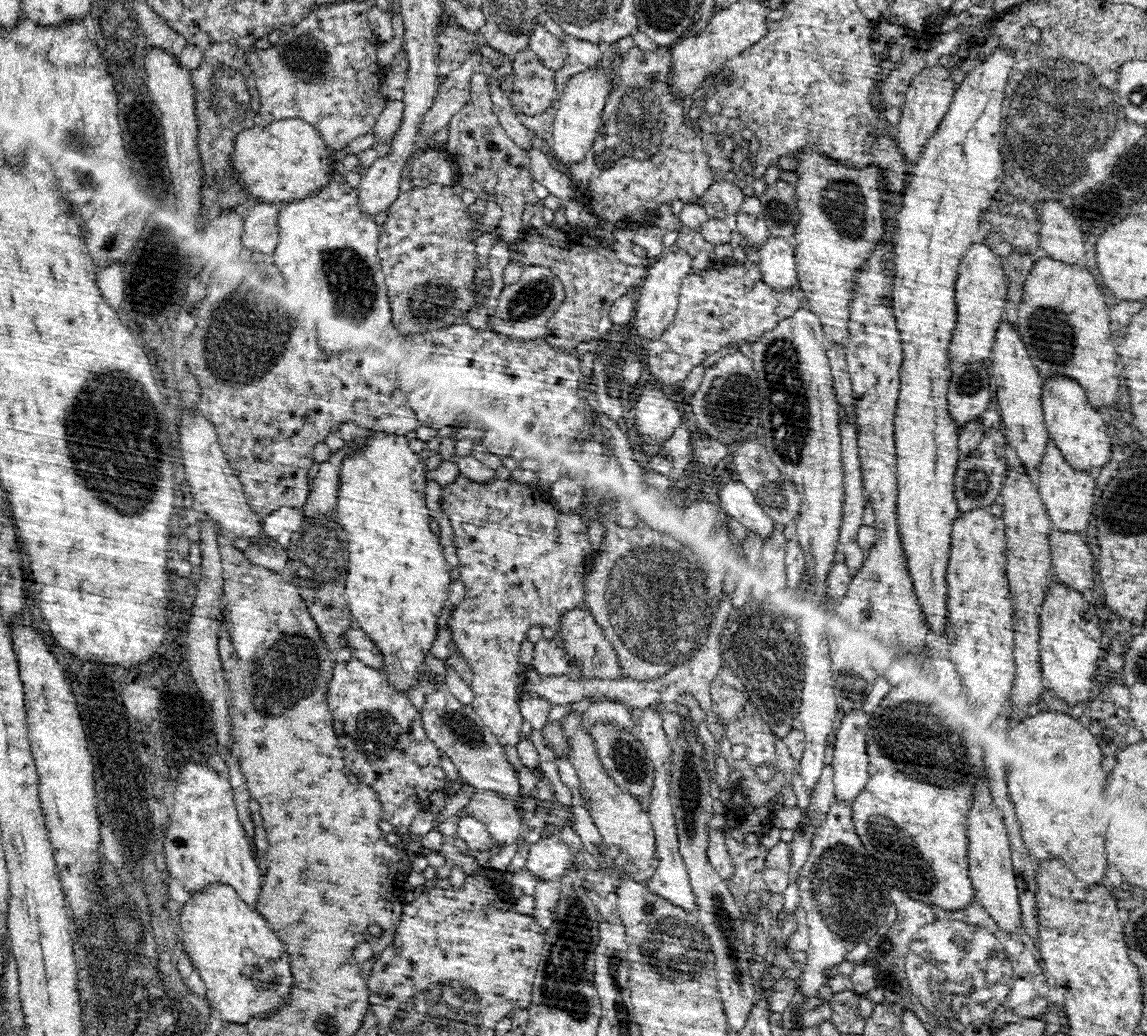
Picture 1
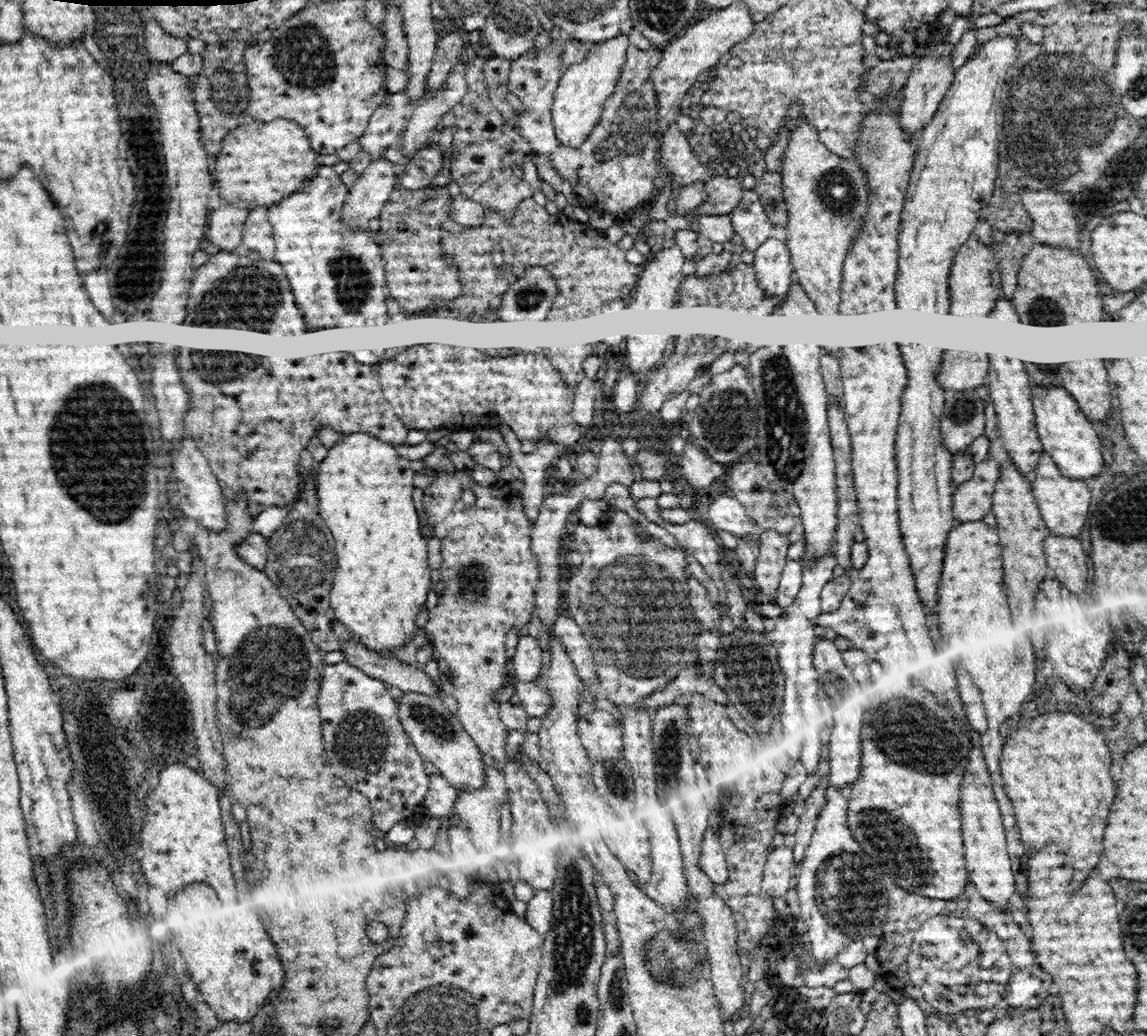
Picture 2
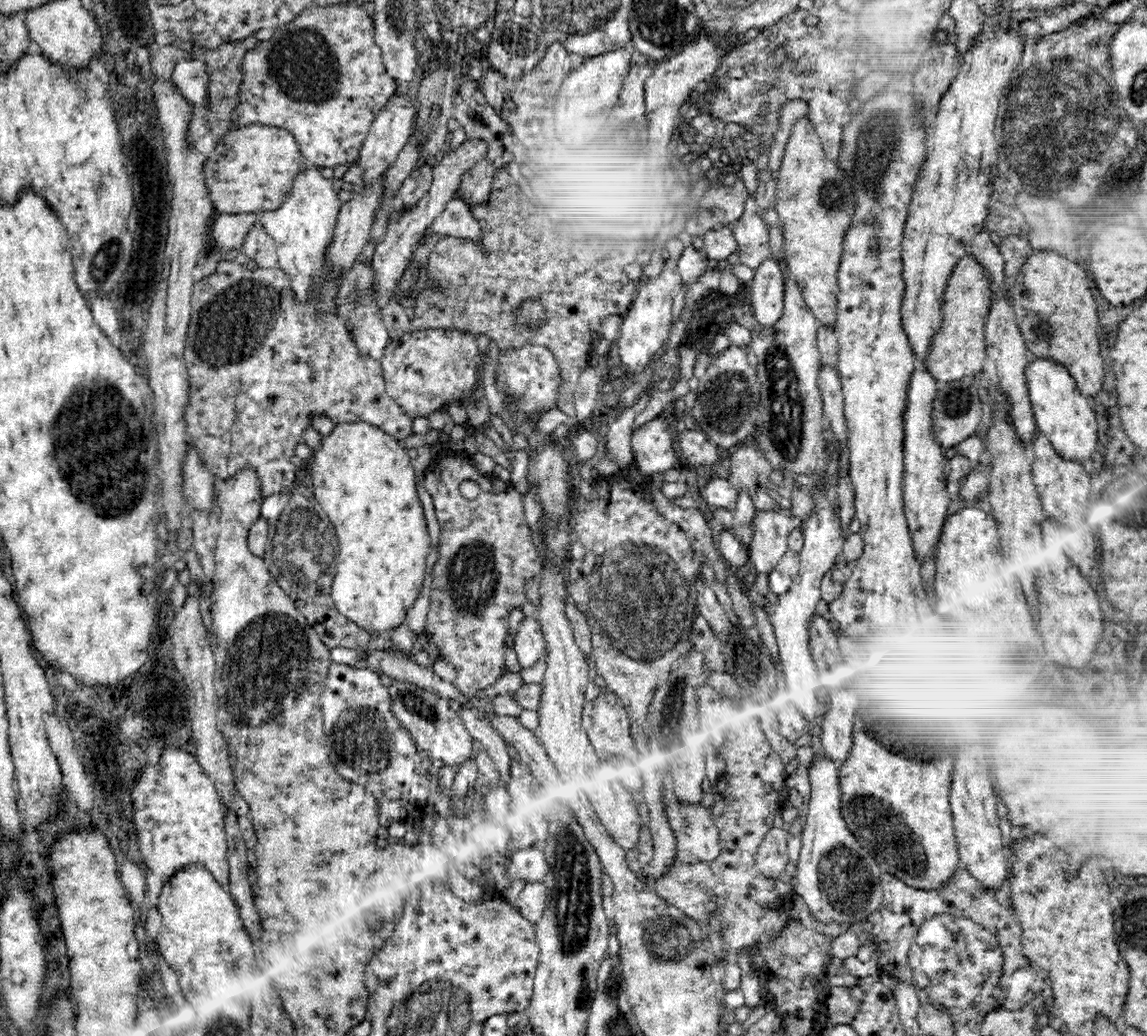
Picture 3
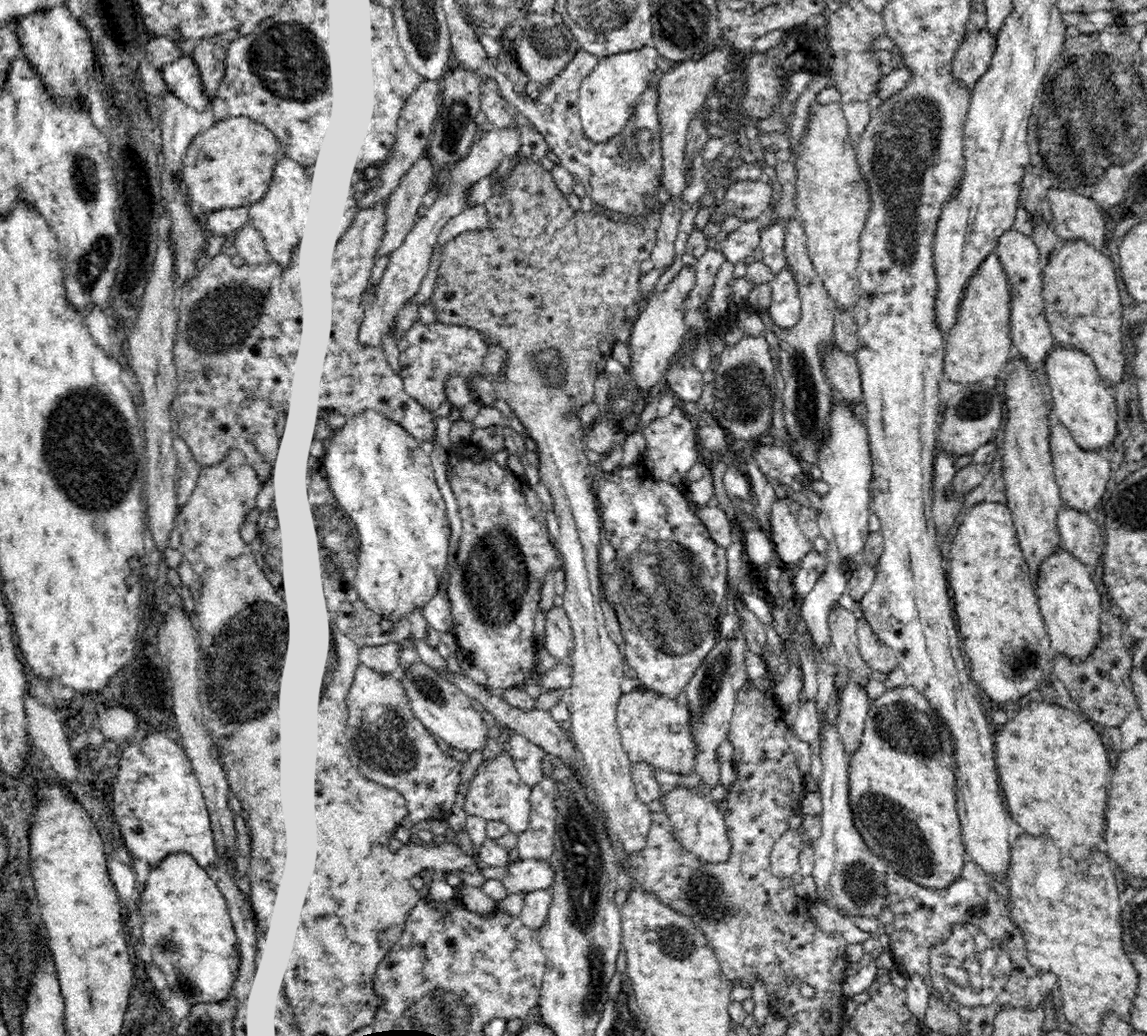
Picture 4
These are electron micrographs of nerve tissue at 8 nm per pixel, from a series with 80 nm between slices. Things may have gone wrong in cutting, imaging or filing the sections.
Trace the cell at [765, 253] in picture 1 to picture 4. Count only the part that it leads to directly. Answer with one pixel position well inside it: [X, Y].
[786, 310]

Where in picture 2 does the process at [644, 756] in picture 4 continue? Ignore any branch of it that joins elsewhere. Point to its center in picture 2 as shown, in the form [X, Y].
[602, 733]

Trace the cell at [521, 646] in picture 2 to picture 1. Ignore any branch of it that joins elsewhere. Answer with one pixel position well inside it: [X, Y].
[549, 660]

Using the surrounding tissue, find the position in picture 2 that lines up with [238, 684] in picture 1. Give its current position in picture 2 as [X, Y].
[223, 688]

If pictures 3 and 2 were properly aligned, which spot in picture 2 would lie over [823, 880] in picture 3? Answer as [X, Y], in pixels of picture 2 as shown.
[825, 892]

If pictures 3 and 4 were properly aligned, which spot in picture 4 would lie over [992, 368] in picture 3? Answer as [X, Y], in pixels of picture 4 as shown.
[1019, 366]

